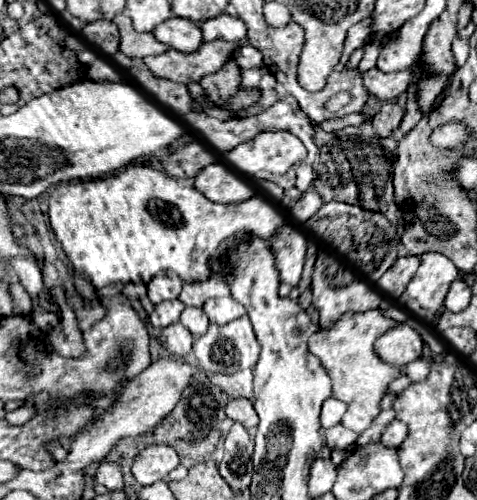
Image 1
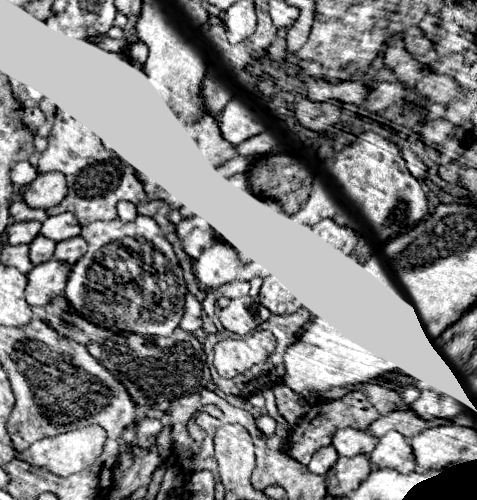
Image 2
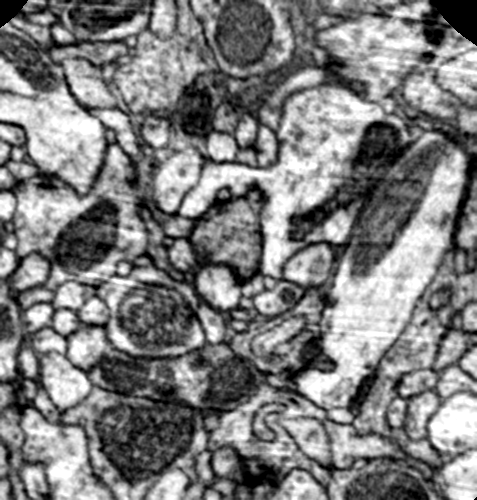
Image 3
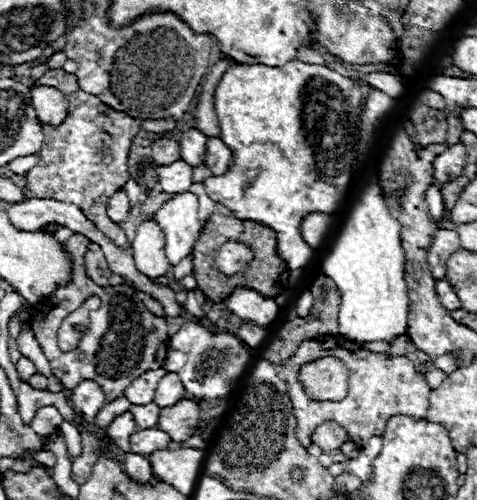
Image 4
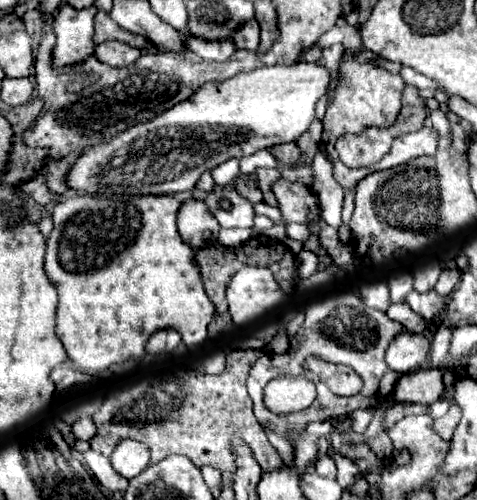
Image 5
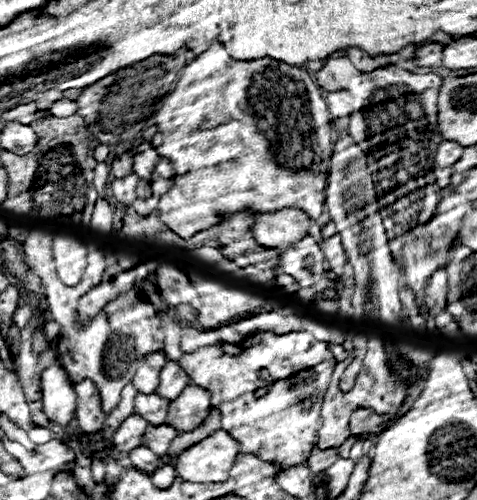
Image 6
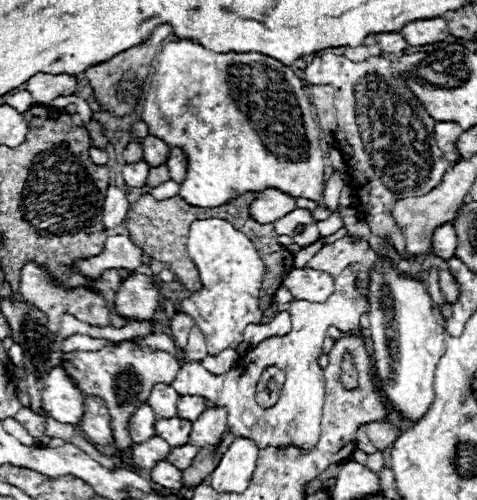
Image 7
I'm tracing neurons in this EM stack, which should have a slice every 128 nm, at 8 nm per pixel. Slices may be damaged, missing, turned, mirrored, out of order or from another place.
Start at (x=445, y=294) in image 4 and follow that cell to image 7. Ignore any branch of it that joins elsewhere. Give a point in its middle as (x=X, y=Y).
(x=473, y=290)

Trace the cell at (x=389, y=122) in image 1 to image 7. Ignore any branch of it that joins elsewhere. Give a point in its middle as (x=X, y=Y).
(x=377, y=436)

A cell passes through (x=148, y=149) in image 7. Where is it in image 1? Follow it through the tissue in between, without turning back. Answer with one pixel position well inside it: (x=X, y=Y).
(x=165, y=314)

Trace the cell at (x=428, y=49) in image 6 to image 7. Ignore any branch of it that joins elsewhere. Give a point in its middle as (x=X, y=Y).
(x=390, y=43)

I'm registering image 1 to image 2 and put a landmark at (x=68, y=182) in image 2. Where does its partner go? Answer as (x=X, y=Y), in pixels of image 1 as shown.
(x=380, y=354)

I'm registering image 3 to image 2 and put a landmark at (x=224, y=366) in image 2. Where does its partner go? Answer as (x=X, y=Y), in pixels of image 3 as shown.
(x=271, y=363)

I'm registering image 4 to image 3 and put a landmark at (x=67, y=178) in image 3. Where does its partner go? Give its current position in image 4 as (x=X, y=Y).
(x=66, y=292)

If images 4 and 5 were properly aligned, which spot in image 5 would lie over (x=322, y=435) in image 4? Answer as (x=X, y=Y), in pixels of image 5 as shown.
(x=410, y=121)

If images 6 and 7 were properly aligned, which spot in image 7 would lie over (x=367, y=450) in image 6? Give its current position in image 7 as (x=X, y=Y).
(x=378, y=456)

